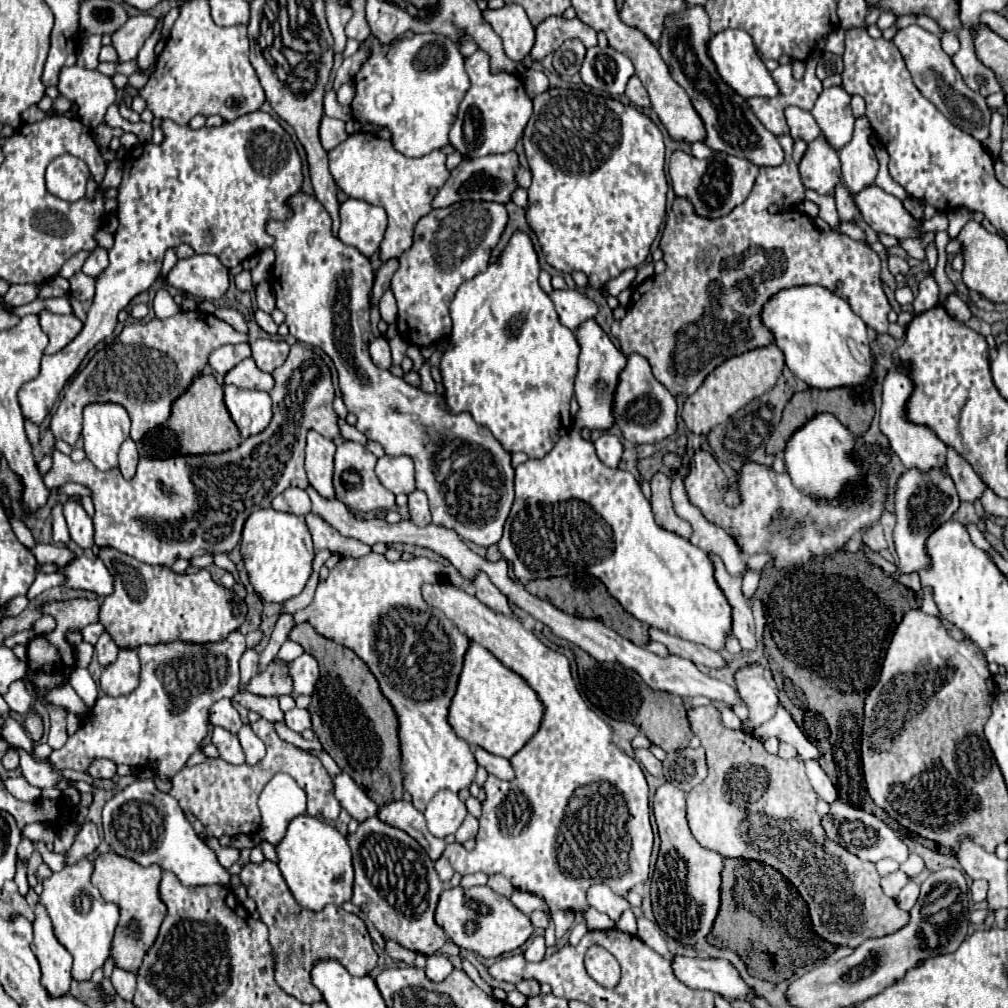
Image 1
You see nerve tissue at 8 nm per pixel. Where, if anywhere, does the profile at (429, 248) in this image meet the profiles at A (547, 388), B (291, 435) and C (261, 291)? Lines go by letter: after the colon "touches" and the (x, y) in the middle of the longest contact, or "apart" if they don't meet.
A: touches (454, 296)
B: apart
C: apart

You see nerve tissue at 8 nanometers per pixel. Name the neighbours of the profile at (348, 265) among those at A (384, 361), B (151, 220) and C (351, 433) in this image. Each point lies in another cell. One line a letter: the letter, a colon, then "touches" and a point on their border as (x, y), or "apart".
A: touches (372, 358)
B: touches (280, 220)
C: touches (361, 431)

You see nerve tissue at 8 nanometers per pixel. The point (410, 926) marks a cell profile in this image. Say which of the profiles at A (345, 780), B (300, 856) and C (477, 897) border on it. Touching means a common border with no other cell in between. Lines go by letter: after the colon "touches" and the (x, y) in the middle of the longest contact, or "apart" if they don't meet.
A: touches (368, 818)
B: touches (352, 865)
C: touches (434, 915)

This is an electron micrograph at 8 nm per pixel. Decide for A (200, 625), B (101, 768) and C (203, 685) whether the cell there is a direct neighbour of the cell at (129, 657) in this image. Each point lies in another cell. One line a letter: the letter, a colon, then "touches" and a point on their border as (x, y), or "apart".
A: touches (128, 649)
B: apart
C: touches (135, 687)

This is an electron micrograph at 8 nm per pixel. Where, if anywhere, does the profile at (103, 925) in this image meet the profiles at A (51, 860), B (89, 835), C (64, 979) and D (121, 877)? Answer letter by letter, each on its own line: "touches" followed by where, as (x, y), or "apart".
A: touches (59, 871)
B: touches (76, 862)
C: touches (57, 939)
D: touches (106, 901)

